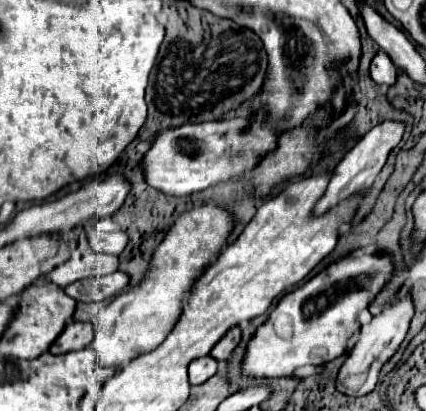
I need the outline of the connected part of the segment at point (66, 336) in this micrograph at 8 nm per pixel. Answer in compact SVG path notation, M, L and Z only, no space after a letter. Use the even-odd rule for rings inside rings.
M71 321L67 323L67 327L63 329L63 333L55 339L55 343L51 345L51 353L53 355L61 355L61 353L69 353L69 351L77 351L77 349L85 349L93 343L93 325L91 323L79 323L79 321Z

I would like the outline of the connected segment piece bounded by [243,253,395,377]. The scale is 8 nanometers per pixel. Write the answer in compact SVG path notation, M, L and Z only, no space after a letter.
M389 255L345 257L287 293L249 341L243 373L251 377L285 377L297 367L323 365L341 357L347 351L349 337L361 327L357 319L361 309L375 301L377 293L391 281L393 271L395 263Z

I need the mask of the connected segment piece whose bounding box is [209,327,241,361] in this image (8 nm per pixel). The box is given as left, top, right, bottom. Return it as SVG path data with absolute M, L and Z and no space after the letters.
M235 327L235 329L231 329L231 331L211 349L209 355L211 355L213 359L217 359L217 361L227 361L227 359L231 357L233 349L237 347L239 339L241 339L241 333L239 333L239 327Z

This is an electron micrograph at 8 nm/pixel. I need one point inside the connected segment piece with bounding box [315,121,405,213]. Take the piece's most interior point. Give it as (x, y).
(360, 166)

